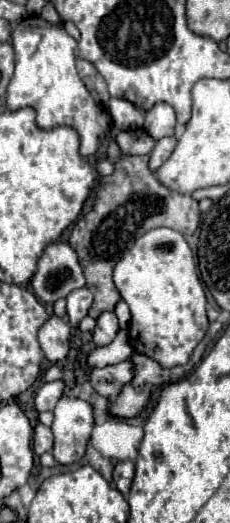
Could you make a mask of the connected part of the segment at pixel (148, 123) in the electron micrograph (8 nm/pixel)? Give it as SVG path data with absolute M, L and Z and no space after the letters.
M155 104L145 116L145 130L153 140L161 140L165 136L175 136L175 112L169 104Z

